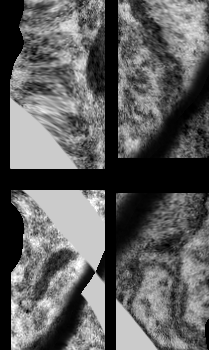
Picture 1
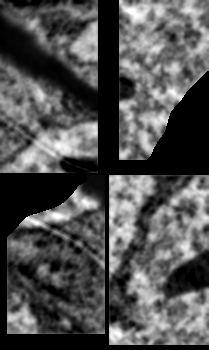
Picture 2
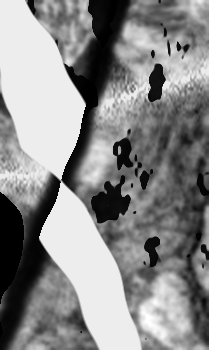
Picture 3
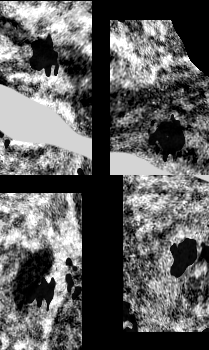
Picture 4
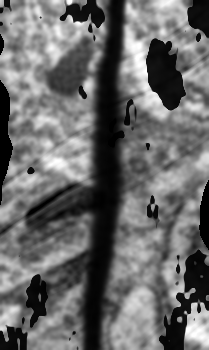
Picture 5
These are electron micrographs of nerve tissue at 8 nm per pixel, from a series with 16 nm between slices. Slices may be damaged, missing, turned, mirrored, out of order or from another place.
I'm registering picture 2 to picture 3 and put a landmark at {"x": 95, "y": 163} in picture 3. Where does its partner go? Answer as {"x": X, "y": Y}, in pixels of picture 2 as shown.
{"x": 33, "y": 147}

